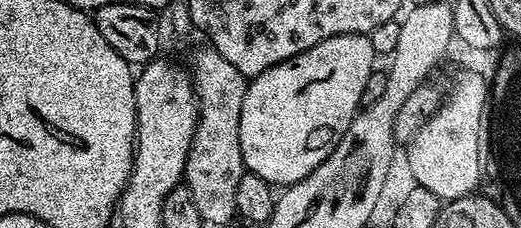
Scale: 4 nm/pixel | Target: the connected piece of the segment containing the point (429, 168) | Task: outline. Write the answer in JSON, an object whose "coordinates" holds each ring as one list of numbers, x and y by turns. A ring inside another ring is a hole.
{"coordinates":[[466,74,463,76,462,79,459,80,458,83,454,86,454,91,449,91,448,97,443,101,442,107,435,112,431,118,427,119,427,121,423,124,419,131,416,132,413,139,411,139,408,147,408,159,409,163,412,166,412,173,415,176,415,180,417,185,423,186,424,188,428,188,429,192,434,192,438,198,441,199,443,203,449,203,457,198,464,197,466,195,473,195,475,191,479,188,478,181,482,178,482,138,484,142,484,119,487,117,488,114,488,82,485,78,482,79,478,74]]}

